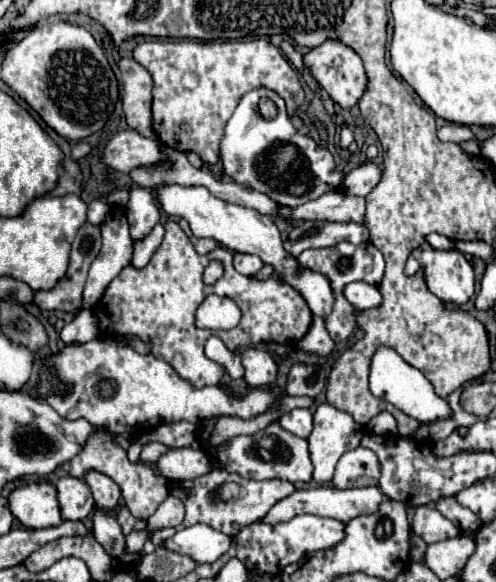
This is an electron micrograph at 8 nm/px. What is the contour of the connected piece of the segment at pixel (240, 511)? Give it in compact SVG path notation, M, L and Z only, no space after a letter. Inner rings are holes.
M213 469L209 475L203 475L203 477L193 479L193 481L175 481L175 483L169 485L169 491L185 503L185 521L179 527L155 531L153 537L151 537L155 547L163 547L165 541L169 537L173 537L179 529L195 525L195 523L205 523L205 525L229 535L229 537L235 537L243 527L247 527L255 521L261 521L275 503L289 497L295 491L295 485L289 483L289 481L281 481L281 479L255 481L255 479L247 479L247 477L241 477L241 475L223 471L223 469ZM227 483L237 483L239 485L239 495L235 499L225 497L225 485Z

